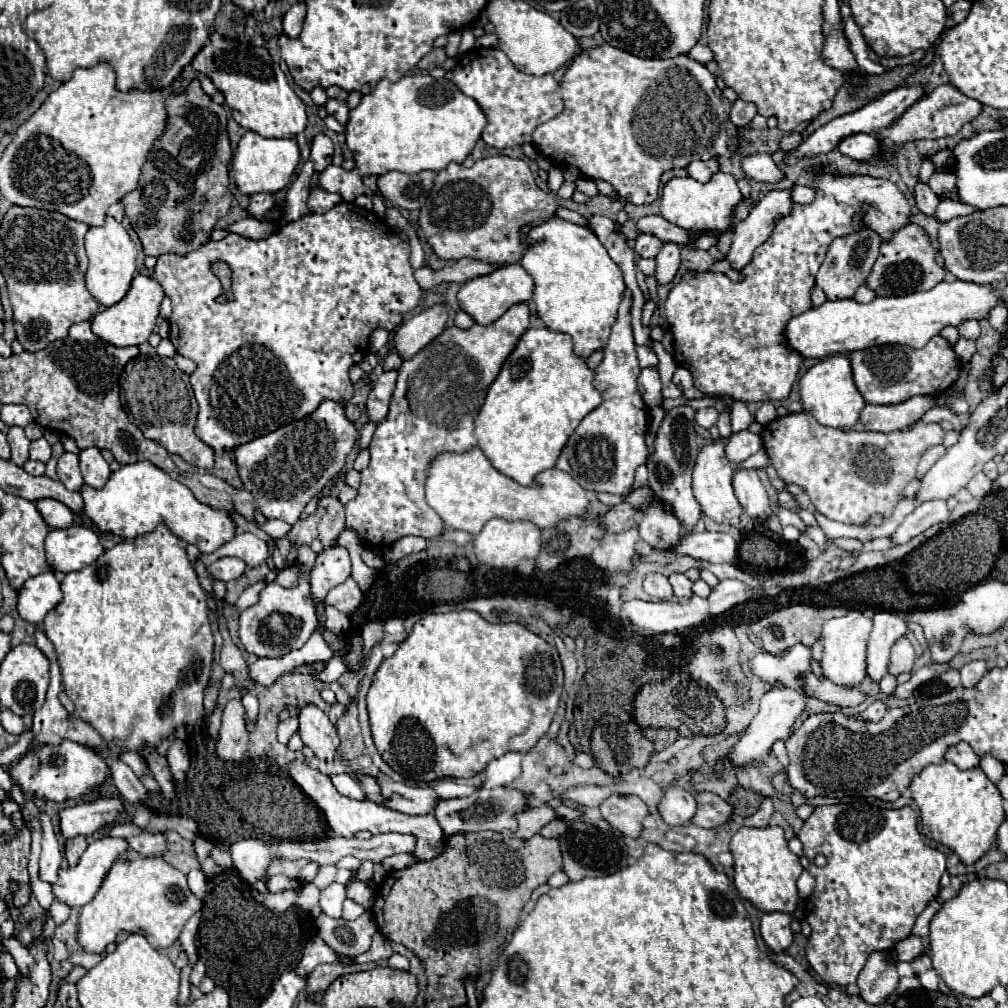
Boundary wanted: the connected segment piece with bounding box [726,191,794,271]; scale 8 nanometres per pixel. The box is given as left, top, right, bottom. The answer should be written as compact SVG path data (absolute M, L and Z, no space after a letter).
M770 191L750 209L748 217L740 221L732 231L734 239L726 255L726 261L732 269L742 271L750 263L754 249L770 237L776 221L788 215L792 205L794 203L790 199L790 191Z

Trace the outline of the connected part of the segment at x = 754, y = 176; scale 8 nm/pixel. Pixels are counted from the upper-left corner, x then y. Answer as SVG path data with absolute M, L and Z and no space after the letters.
M752 155L742 161L742 169L748 175L748 179L758 183L780 183L784 179L782 169L772 161L770 155Z

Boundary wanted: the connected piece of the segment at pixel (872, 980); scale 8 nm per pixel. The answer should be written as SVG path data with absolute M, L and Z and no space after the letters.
M886 951L872 953L858 975L860 997L870 1005L878 1005L888 999L888 995L898 987L896 963L886 959Z

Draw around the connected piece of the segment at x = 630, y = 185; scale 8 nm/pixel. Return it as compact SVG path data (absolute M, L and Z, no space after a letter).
M604 43L574 57L560 81L560 91L564 111L534 129L534 149L550 159L554 167L574 165L584 177L610 183L622 199L634 205L650 205L656 201L660 175L672 169L674 157L684 153L684 143L686 155L702 161L730 157L730 147L734 145L734 151L740 147L740 129L730 121L730 101L718 89L712 73L688 55L674 59L640 59Z

